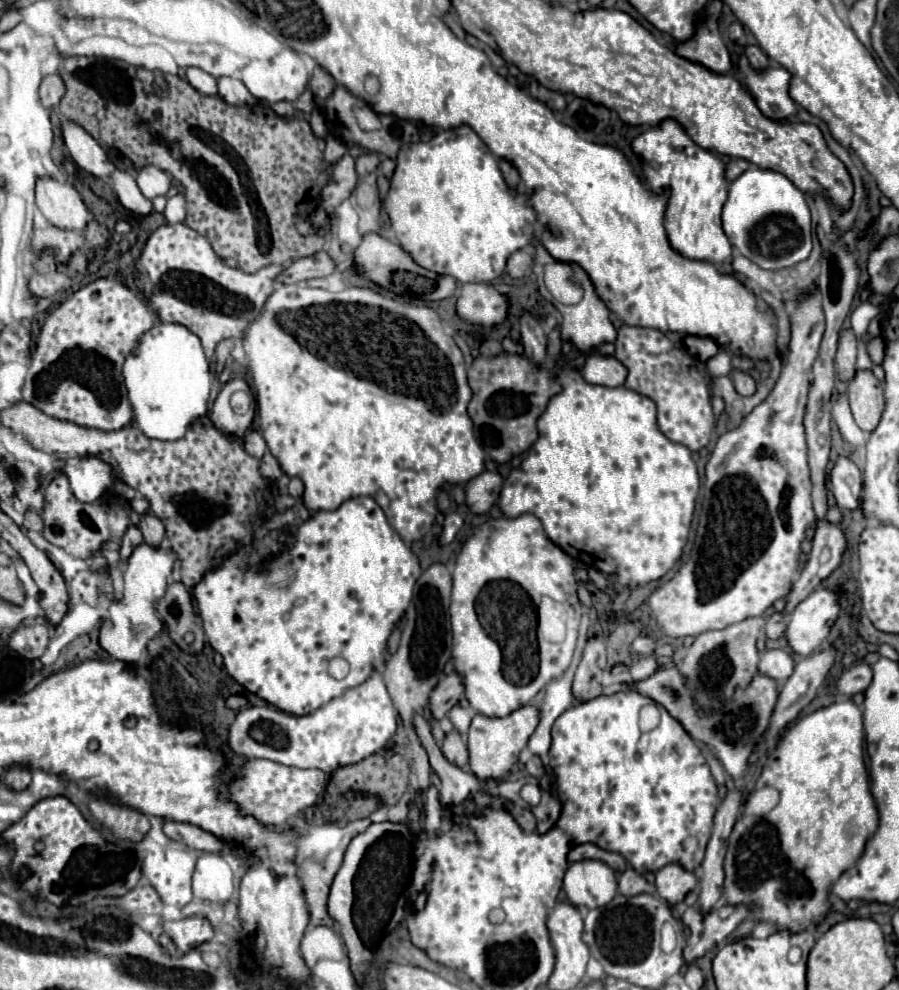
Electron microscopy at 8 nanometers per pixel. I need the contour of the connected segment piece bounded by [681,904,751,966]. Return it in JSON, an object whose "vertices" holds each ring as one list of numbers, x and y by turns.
{"vertices":[[723,904,709,914,699,912,697,908,687,908,681,916,681,922,691,928,687,946,683,948,683,960,689,966,697,958,721,948,725,940,731,938,733,930,749,916,749,906,729,906]]}

